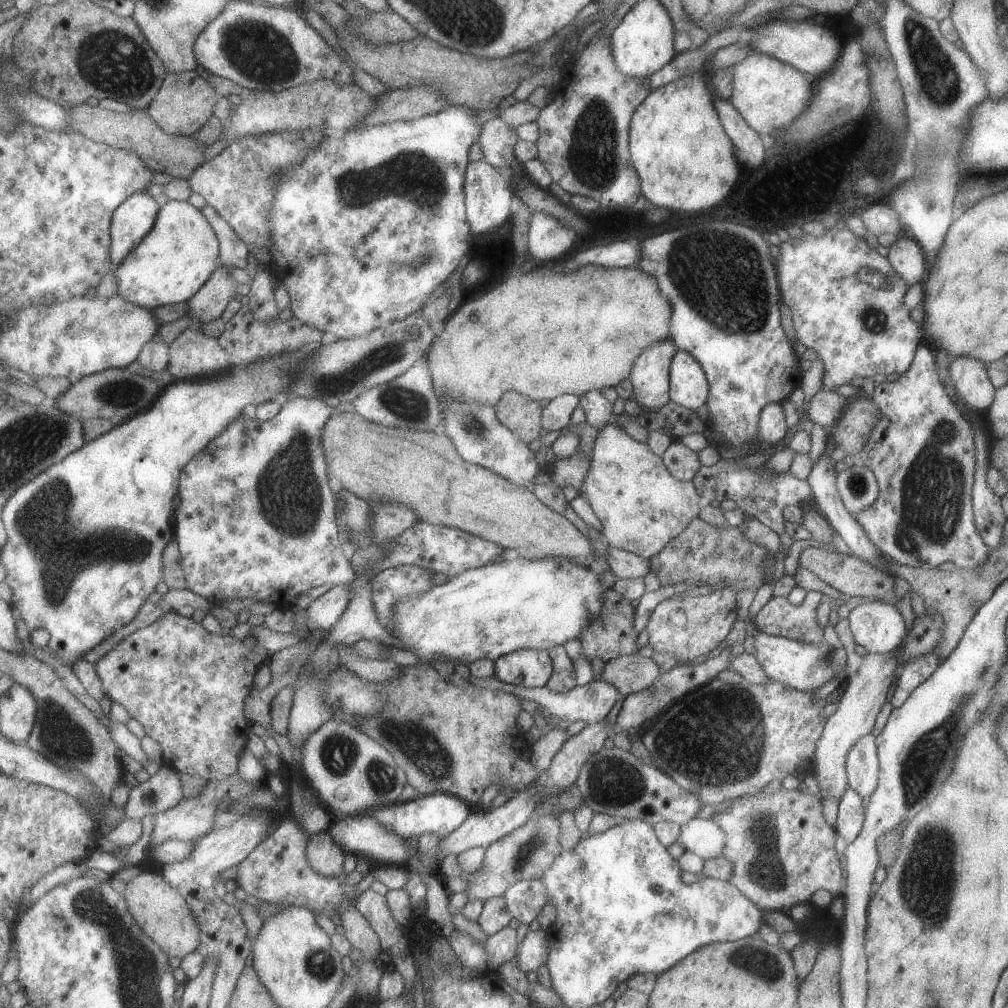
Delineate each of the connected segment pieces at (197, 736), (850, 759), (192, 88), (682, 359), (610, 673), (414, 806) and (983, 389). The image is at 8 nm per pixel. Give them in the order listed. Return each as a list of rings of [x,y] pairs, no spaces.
[[[169,611],[151,626],[138,630],[118,642],[116,647],[113,647],[93,666],[101,680],[101,688],[105,695],[112,702],[119,703],[125,707],[131,717],[135,718],[145,728],[146,736],[161,743],[164,755],[170,766],[181,773],[196,774],[202,776],[206,781],[210,781],[211,779],[223,780],[224,778],[229,778],[239,770],[243,749],[247,748],[248,740],[252,734],[252,722],[246,713],[246,698],[250,696],[251,691],[256,686],[256,674],[261,668],[261,662],[267,658],[267,655],[271,656],[271,652],[258,641],[242,641],[233,636],[216,635],[215,633],[207,632],[205,626],[197,622],[197,620],[183,616],[178,611]]]
[[[870,733],[852,744],[847,751],[844,765],[848,786],[861,798],[869,797],[878,781],[876,744]]]
[[[185,71],[167,75],[165,82],[155,100],[145,109],[169,134],[197,134],[214,116],[214,110],[220,95],[213,84],[196,71]]]
[[[677,350],[669,373],[670,400],[695,411],[707,400],[708,382],[701,365],[688,352]]]
[[[635,652],[605,661],[598,675],[593,676],[593,679],[610,684],[620,696],[626,697],[628,694],[651,686],[660,673],[660,668],[649,657],[641,657],[638,652]]]
[[[437,793],[420,795],[414,800],[379,807],[375,810],[373,816],[378,818],[388,829],[393,829],[402,837],[419,840],[423,833],[437,833],[440,838],[447,837],[473,814],[471,805],[462,798],[452,794]]]
[[[958,356],[949,363],[948,373],[960,401],[969,410],[985,410],[994,397],[994,389],[985,373],[984,362],[973,357]]]

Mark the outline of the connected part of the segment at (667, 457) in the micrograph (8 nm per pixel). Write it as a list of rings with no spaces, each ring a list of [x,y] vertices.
[[[671,441],[660,457],[668,473],[680,481],[692,480],[702,465],[698,454],[683,446],[682,442]]]

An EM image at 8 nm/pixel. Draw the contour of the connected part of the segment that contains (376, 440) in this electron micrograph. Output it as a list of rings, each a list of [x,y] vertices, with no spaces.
[[[335,411],[323,429],[323,450],[326,452],[330,477],[337,478],[343,488],[368,501],[398,503],[418,512],[421,522],[461,529],[505,548],[510,555],[524,559],[563,557],[593,567],[591,541],[564,516],[552,511],[528,487],[520,487],[484,466],[467,462],[447,433],[416,431],[383,426],[354,413]]]

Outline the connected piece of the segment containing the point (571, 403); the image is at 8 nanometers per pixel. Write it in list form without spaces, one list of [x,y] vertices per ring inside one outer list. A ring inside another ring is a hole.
[[[565,393],[551,399],[549,403],[542,408],[542,435],[551,430],[561,430],[567,426],[571,412],[578,406],[578,397]]]

